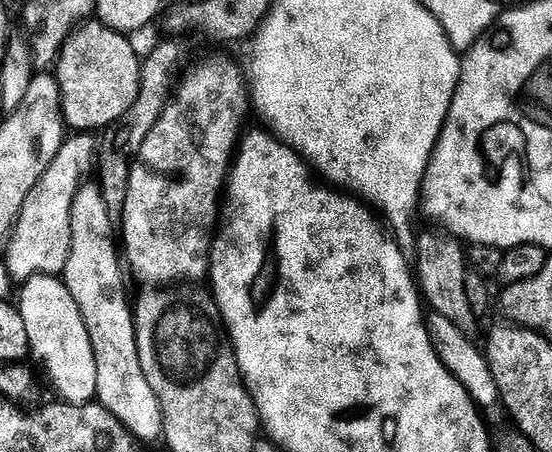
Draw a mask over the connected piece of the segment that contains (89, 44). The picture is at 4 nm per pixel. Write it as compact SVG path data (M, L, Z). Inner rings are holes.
M97 18L79 24L66 39L55 65L60 95L73 114L72 129L96 132L125 117L140 92L142 57L128 35L107 27Z

